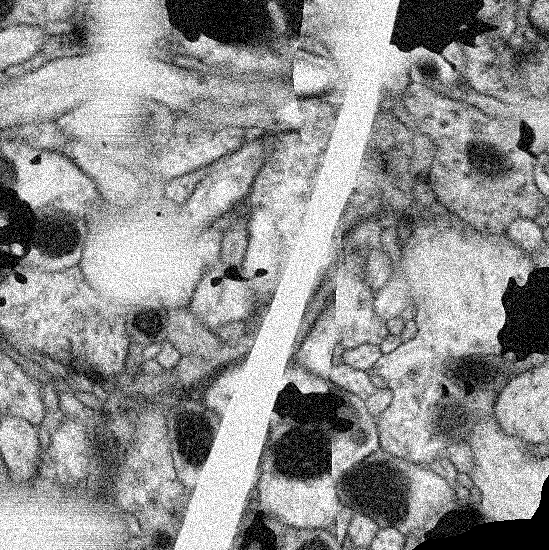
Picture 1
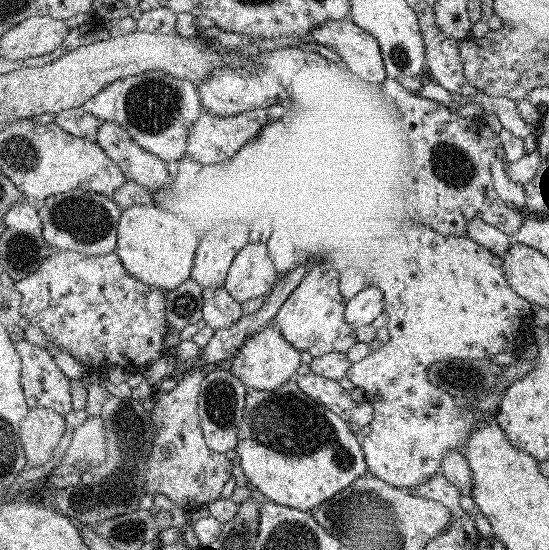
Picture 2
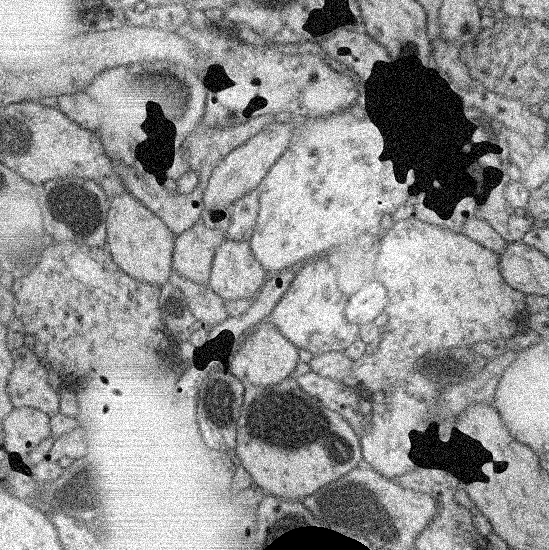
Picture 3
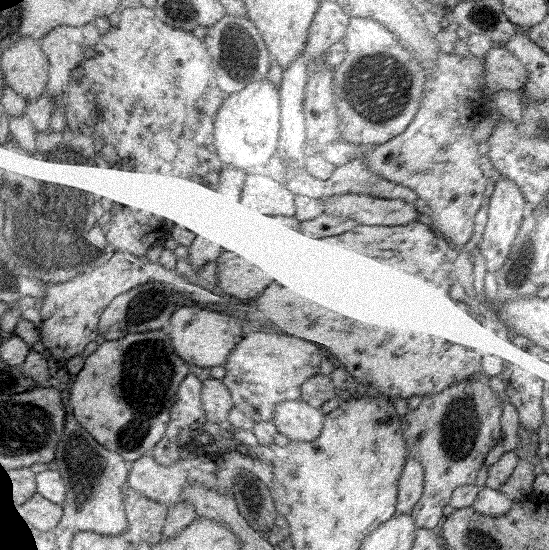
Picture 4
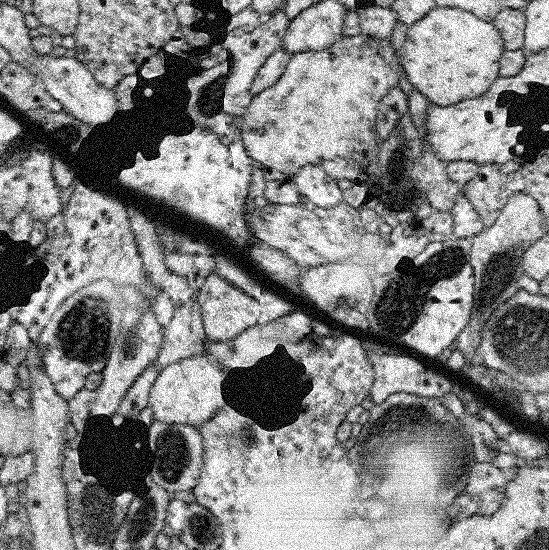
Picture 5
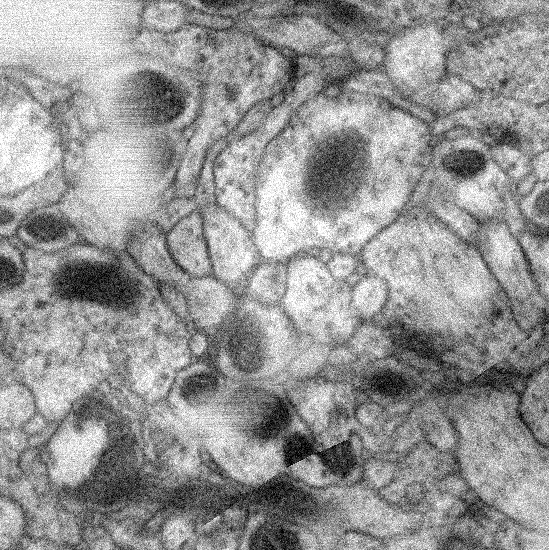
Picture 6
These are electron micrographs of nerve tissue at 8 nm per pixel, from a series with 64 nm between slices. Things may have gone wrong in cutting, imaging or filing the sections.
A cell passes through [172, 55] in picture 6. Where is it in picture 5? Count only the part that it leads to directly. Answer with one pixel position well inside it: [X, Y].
[96, 239]

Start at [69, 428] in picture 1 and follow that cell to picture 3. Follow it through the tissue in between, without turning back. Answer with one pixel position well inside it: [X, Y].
[71, 446]

